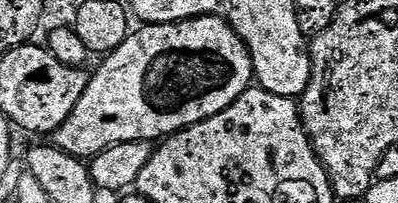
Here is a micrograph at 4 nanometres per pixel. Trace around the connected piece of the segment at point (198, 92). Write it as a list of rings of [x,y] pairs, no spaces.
[[[208,16],[184,22],[147,24],[139,29],[127,35],[121,48],[100,61],[103,63],[99,71],[90,75],[85,92],[69,120],[50,135],[50,145],[75,158],[90,160],[117,144],[170,138],[178,130],[217,116],[244,92],[252,89],[255,65],[246,44],[237,36],[230,21],[223,19],[222,22],[219,16]]]

